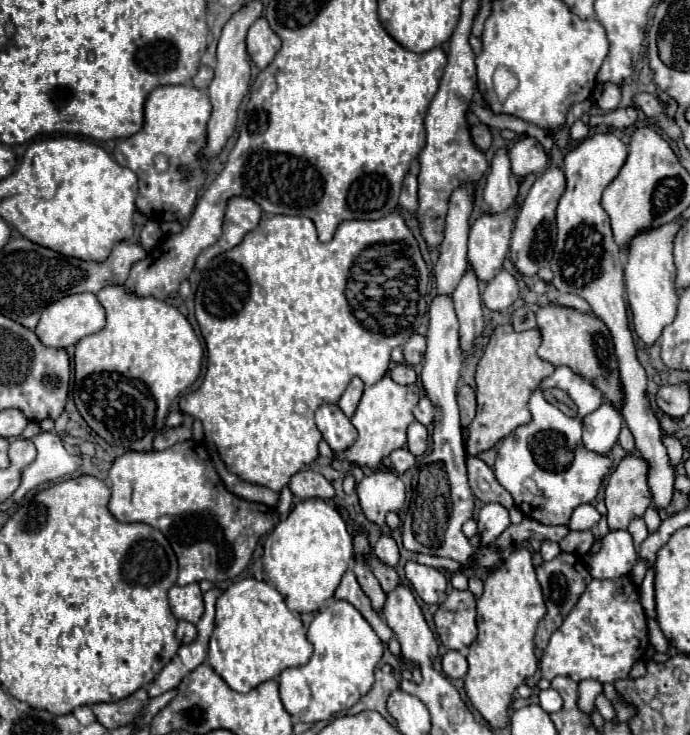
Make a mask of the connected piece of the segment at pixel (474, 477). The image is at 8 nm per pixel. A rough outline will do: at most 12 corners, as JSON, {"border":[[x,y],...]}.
{"border":[[468,457],[468,481],[482,503],[514,507],[512,495],[478,457]]}

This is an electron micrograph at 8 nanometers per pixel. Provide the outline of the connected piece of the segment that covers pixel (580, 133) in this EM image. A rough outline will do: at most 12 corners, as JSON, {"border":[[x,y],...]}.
{"border":[[578,119],[570,127],[570,137],[582,141],[588,137],[588,125]]}

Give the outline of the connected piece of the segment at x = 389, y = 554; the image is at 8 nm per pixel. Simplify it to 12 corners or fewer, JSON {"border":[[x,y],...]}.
{"border":[[388,533],[374,545],[378,559],[396,565],[400,559],[398,545]]}

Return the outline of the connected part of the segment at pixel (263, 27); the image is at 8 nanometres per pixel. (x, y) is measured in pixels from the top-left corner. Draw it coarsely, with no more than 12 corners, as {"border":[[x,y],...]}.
{"border":[[260,17],[248,31],[250,59],[264,69],[282,39]]}

